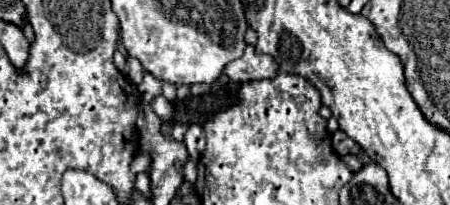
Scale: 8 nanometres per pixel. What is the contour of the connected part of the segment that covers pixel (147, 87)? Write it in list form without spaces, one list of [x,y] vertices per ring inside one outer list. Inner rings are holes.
[[[145,73],[143,83],[141,83],[137,89],[139,89],[139,93],[141,93],[141,99],[143,99],[143,101],[151,101],[155,95],[159,95],[159,93],[161,93],[161,81],[159,81],[159,79],[155,79],[153,75]]]

